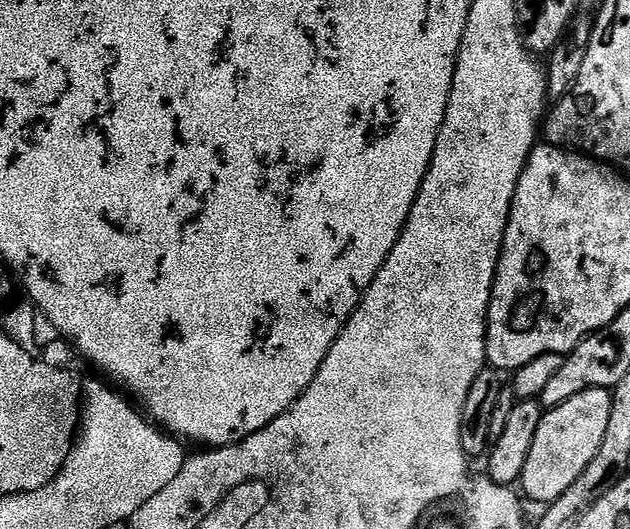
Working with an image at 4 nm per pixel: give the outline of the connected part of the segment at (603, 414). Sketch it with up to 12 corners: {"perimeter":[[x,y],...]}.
{"perimeter":[[612,393],[545,410],[520,482],[542,507],[596,459]]}

